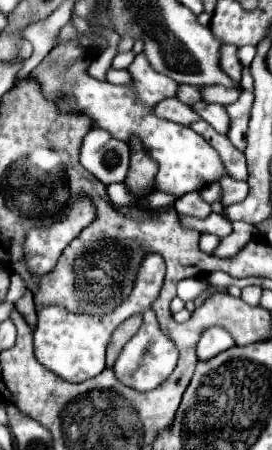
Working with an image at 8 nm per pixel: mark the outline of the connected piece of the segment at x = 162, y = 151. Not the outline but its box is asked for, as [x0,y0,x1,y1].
[29,44,227,198]

